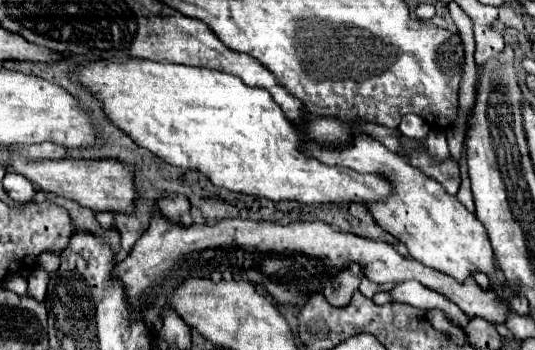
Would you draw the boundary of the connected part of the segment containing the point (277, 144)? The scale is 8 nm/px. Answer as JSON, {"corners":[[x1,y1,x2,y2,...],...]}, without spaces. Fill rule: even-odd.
{"corners":[[130,59,126,63,96,61,78,67,70,79,78,81,86,91,90,91,102,103,102,111,110,119,110,123,122,129,128,137,132,137,136,145,152,151,156,157,172,165,202,171,218,187,236,193,254,195,254,197,266,197,270,201,370,203,370,201,384,199,390,193,388,181,378,175,358,175,356,171,346,167,330,167,310,157,308,153,302,153,300,145,306,139,314,139,324,145,344,145,350,141,352,127,358,127,370,137,374,137,376,141,380,141,382,145,386,145,390,151,404,153,400,145,400,131,380,127,376,123,360,123,360,121,344,123,332,117,308,117,308,129,300,131,284,117,282,109,274,103,268,91,260,87,248,87,238,77,214,69,158,63,158,61,136,61,136,59]]}

